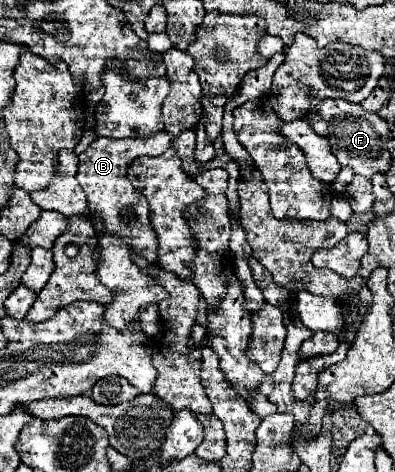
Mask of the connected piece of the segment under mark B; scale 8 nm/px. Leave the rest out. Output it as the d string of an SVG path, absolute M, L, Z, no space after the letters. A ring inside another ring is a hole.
M160 131L144 141L98 137L96 141L90 143L90 147L84 153L78 155L80 159L78 175L76 175L78 183L88 197L90 211L102 219L106 229L106 233L98 237L96 259L98 259L100 281L114 293L114 301L106 307L104 319L116 329L124 329L128 323L136 321L140 307L148 303L158 303L164 297L168 297L168 293L160 289L156 277L146 277L142 269L132 261L134 255L144 255L150 263L156 263L156 235L152 233L150 227L146 197L140 191L136 191L126 177L128 165L138 155L160 155L168 147L170 147L170 137L168 133Z

